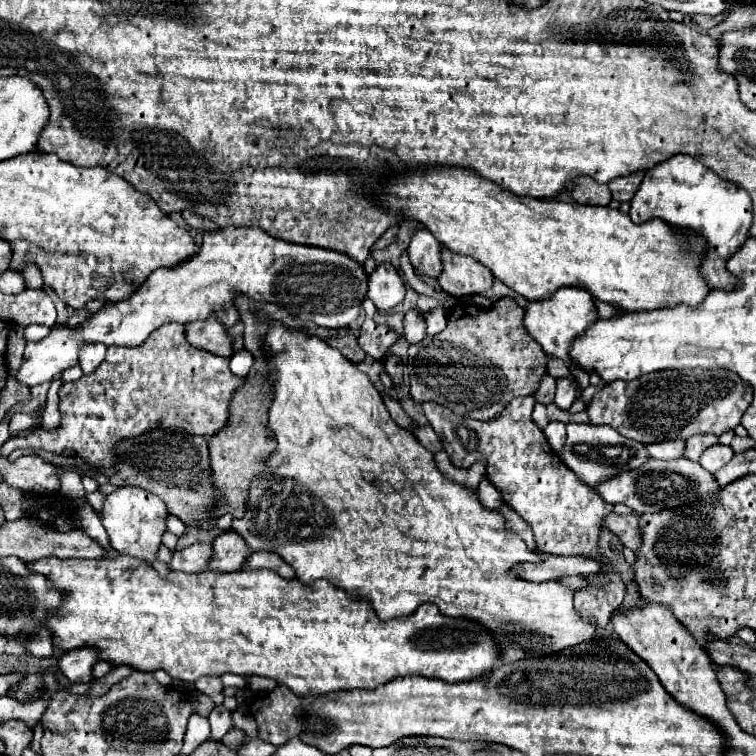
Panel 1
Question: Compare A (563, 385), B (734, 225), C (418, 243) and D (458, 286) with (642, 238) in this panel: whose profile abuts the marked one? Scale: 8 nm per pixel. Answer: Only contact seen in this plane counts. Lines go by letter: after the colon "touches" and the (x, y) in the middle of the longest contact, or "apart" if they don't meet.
A: apart
B: touches (681, 228)
C: touches (433, 235)
D: touches (473, 259)

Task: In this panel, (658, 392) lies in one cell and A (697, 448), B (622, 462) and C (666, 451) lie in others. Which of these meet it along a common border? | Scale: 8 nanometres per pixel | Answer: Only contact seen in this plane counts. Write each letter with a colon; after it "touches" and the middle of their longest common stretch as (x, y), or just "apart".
A: touches (703, 433)
B: touches (618, 432)
C: touches (667, 439)

